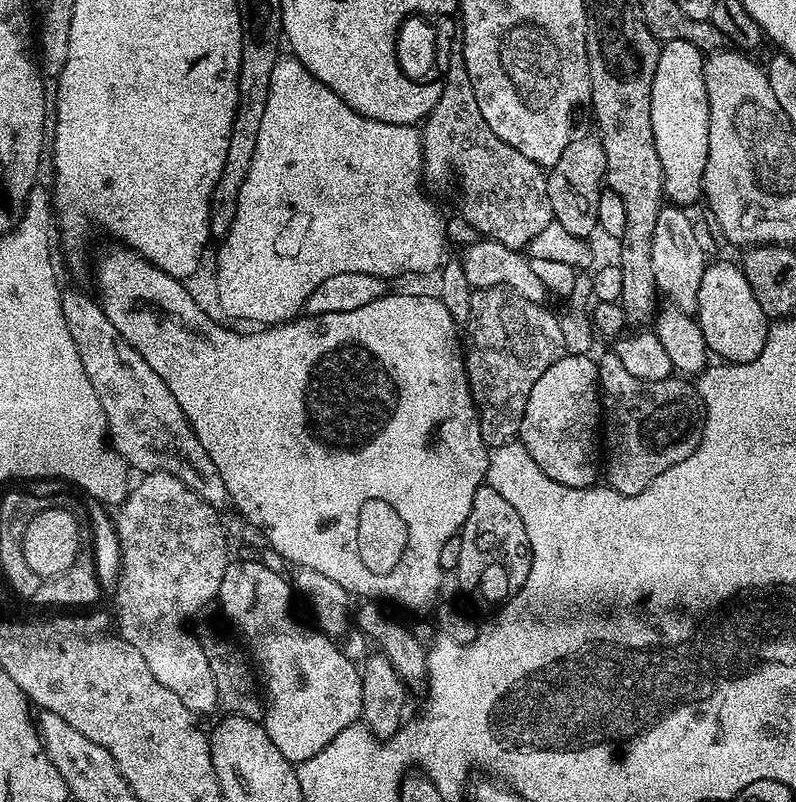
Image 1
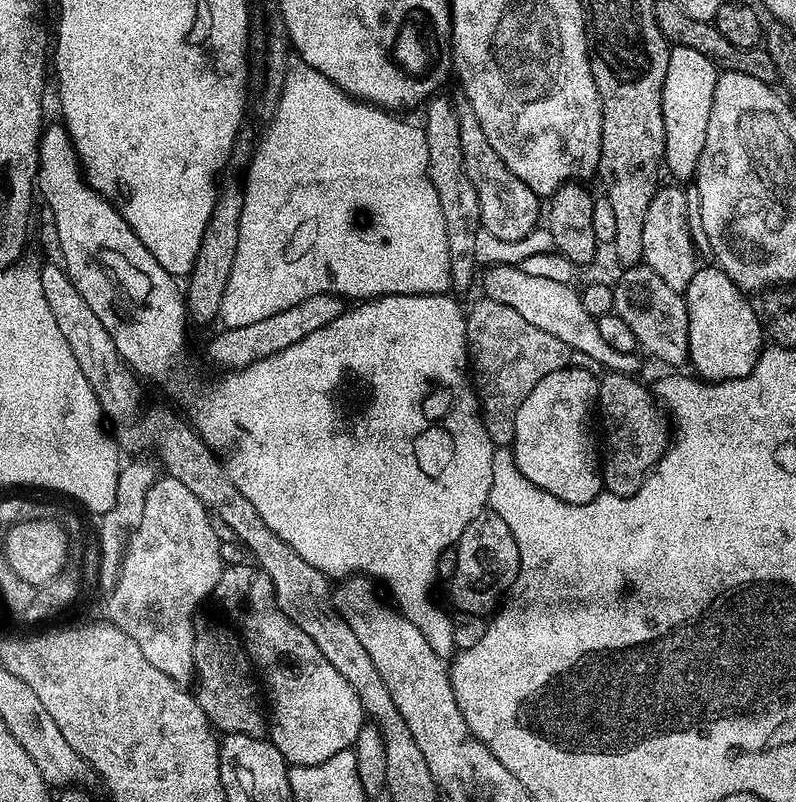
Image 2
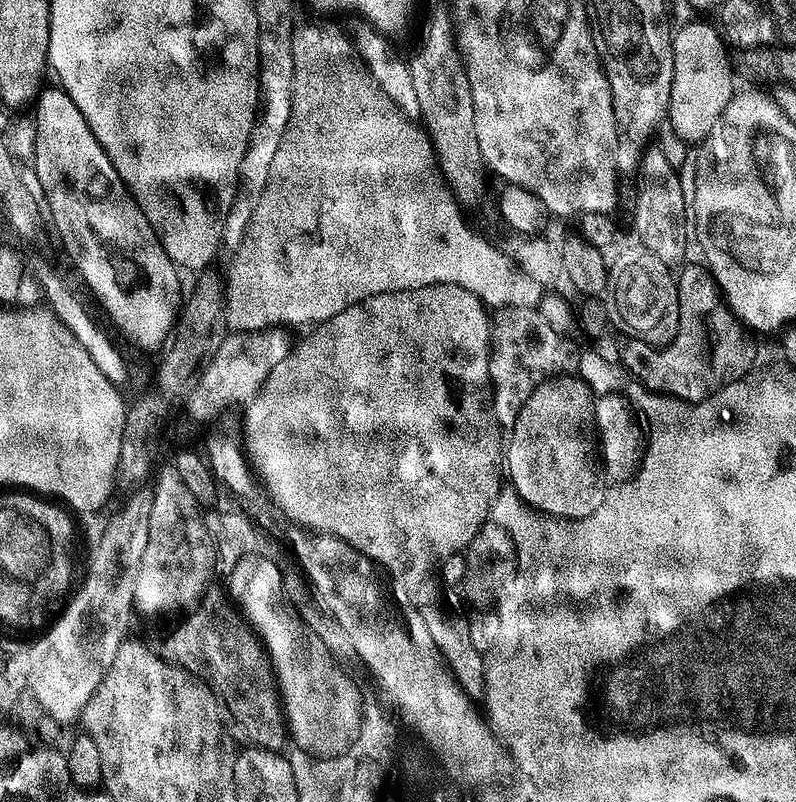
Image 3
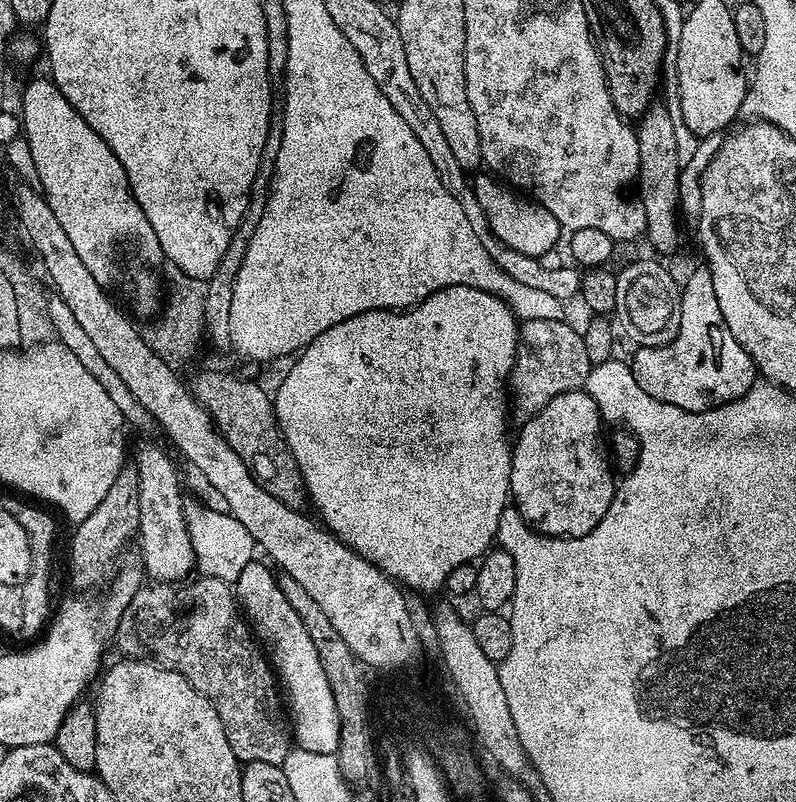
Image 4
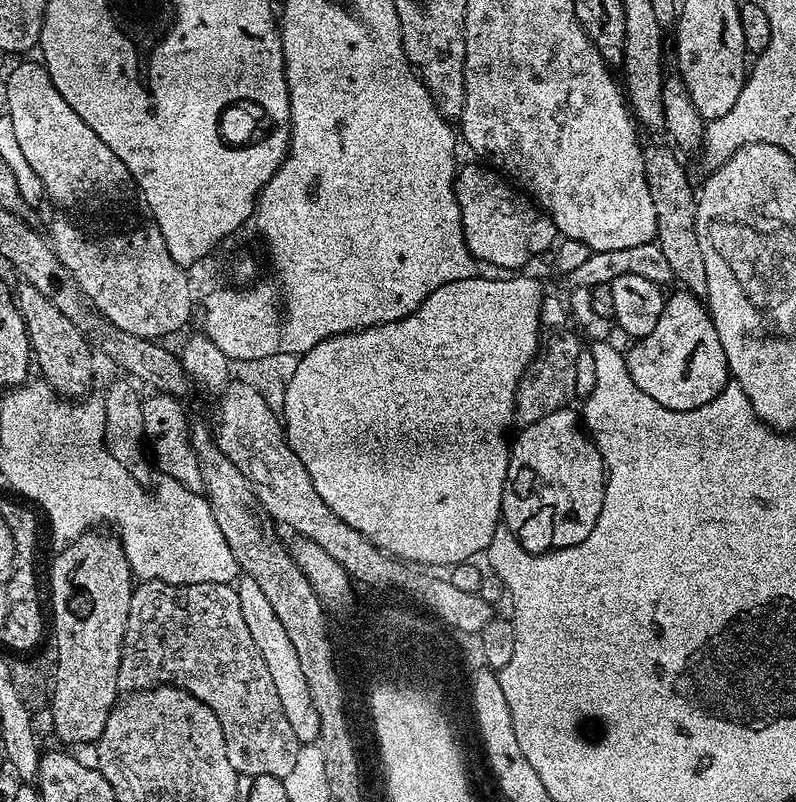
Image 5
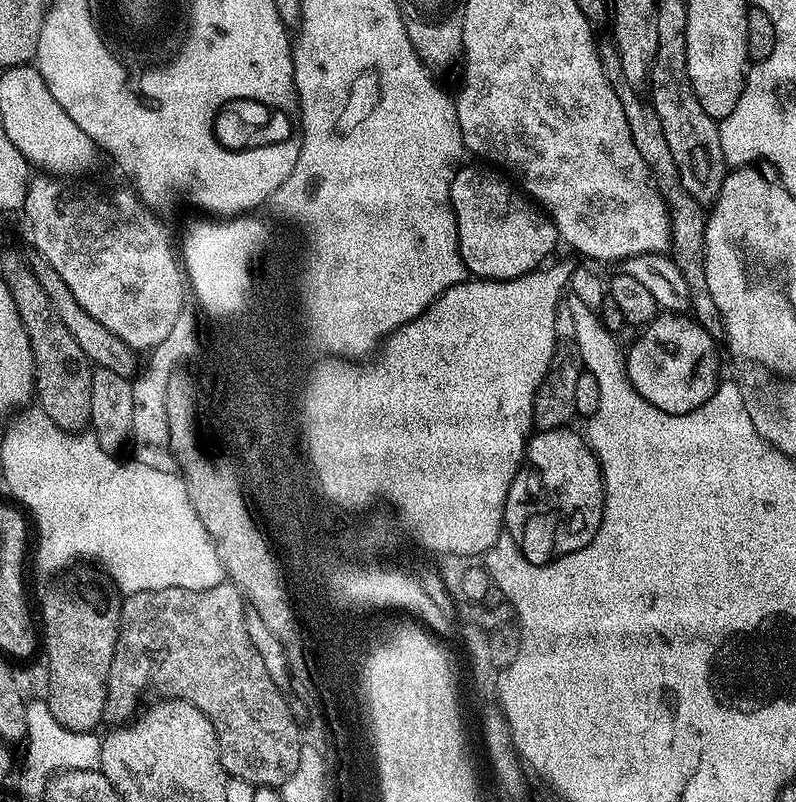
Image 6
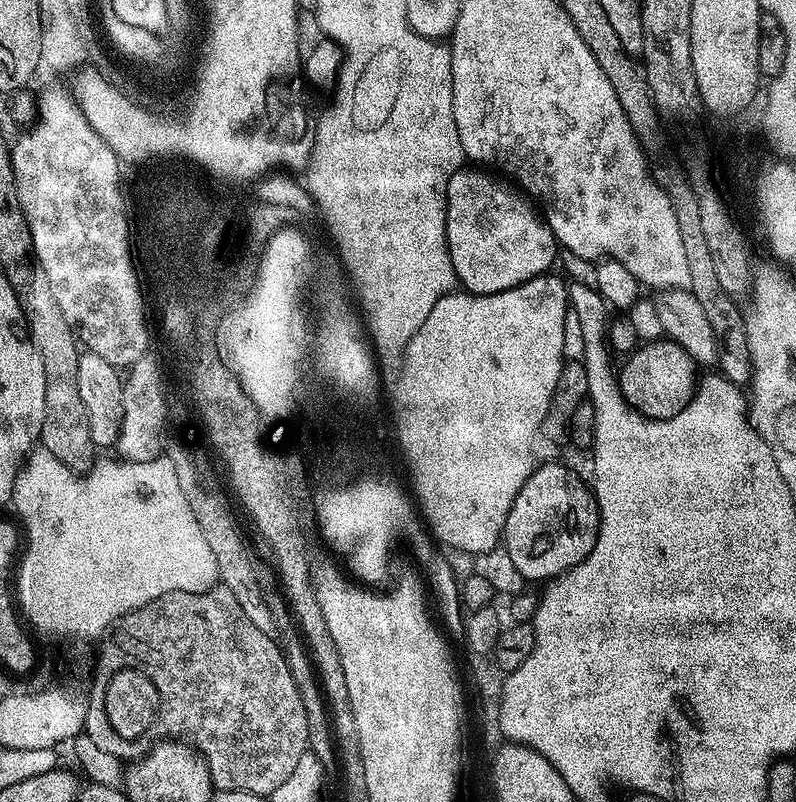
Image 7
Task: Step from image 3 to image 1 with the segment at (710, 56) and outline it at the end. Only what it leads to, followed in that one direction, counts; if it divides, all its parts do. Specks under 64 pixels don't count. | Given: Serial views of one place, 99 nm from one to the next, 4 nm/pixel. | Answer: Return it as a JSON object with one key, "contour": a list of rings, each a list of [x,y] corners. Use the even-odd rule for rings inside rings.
{"contour":[[[667,42],[661,47],[658,70],[654,70],[654,86],[650,94],[650,122],[654,126],[654,146],[658,146],[658,159],[662,161],[664,194],[673,205],[689,206],[702,196],[708,139],[710,138],[710,106],[704,81],[705,53],[690,42]]]}

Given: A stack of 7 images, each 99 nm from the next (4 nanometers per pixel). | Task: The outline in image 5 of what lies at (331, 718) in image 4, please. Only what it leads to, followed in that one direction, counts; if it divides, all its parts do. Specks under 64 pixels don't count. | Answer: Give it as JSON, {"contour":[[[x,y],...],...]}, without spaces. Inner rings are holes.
{"contour":[[[241,575],[235,585],[238,594],[238,603],[242,606],[242,618],[246,618],[246,626],[250,630],[250,638],[254,638],[254,646],[262,654],[266,666],[270,670],[270,678],[278,690],[278,699],[282,702],[282,710],[294,734],[300,739],[301,744],[310,744],[319,741],[319,714],[315,709],[314,699],[311,698],[310,686],[307,685],[306,675],[302,672],[302,665],[298,660],[298,653],[286,634],[278,615],[270,606],[269,599],[262,594],[262,589],[250,575]]]}

